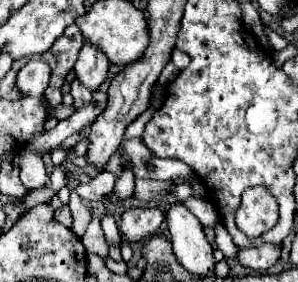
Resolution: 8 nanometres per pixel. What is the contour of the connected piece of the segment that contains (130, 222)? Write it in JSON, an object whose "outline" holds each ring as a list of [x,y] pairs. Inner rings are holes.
{"outline":[[[160,207],[154,209],[126,209],[122,213],[122,223],[120,231],[128,241],[140,241],[150,235],[154,235],[164,221],[164,211]],[[136,217],[136,219],[134,219]]]}

